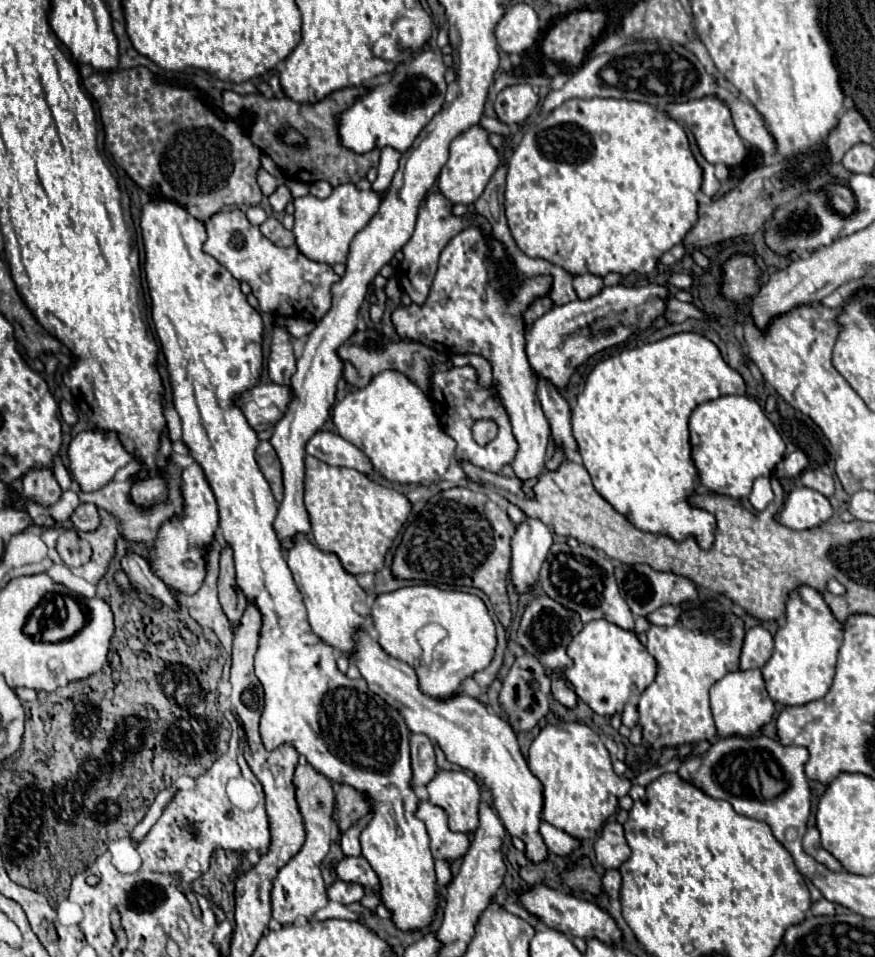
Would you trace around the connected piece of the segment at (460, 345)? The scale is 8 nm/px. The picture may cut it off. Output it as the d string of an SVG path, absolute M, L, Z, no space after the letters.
M469 226L457 234L441 252L439 268L427 302L423 306L399 306L391 318L397 334L403 338L421 342L445 356L479 354L489 360L495 388L503 408L507 410L509 422L513 426L513 436L519 444L517 456L513 460L513 470L515 476L523 480L525 492L531 496L531 486L535 484L539 472L545 468L543 458L551 428L535 392L537 378L525 354L525 326L521 314L533 298L549 292L551 276L535 276L523 280L521 286L515 286L513 300L505 300L501 296L505 284L493 280L497 272L499 264L489 258L489 248L483 234L475 226Z

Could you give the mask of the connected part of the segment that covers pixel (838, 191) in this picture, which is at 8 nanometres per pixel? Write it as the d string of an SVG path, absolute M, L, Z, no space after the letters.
M829 186L831 190L831 206L841 212L841 214L851 214L855 210L855 202L853 202L853 196L847 188L841 188L841 186Z

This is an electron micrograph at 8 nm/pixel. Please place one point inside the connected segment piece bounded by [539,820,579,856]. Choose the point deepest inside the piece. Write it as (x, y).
(557, 841)

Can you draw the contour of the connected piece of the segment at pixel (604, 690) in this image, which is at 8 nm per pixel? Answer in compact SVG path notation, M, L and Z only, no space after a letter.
M607 620L587 622L583 630L573 636L567 654L573 660L573 666L563 670L567 680L573 684L575 694L601 716L611 716L623 710L627 702L635 702L657 674L653 656L637 640L635 632L623 632Z

